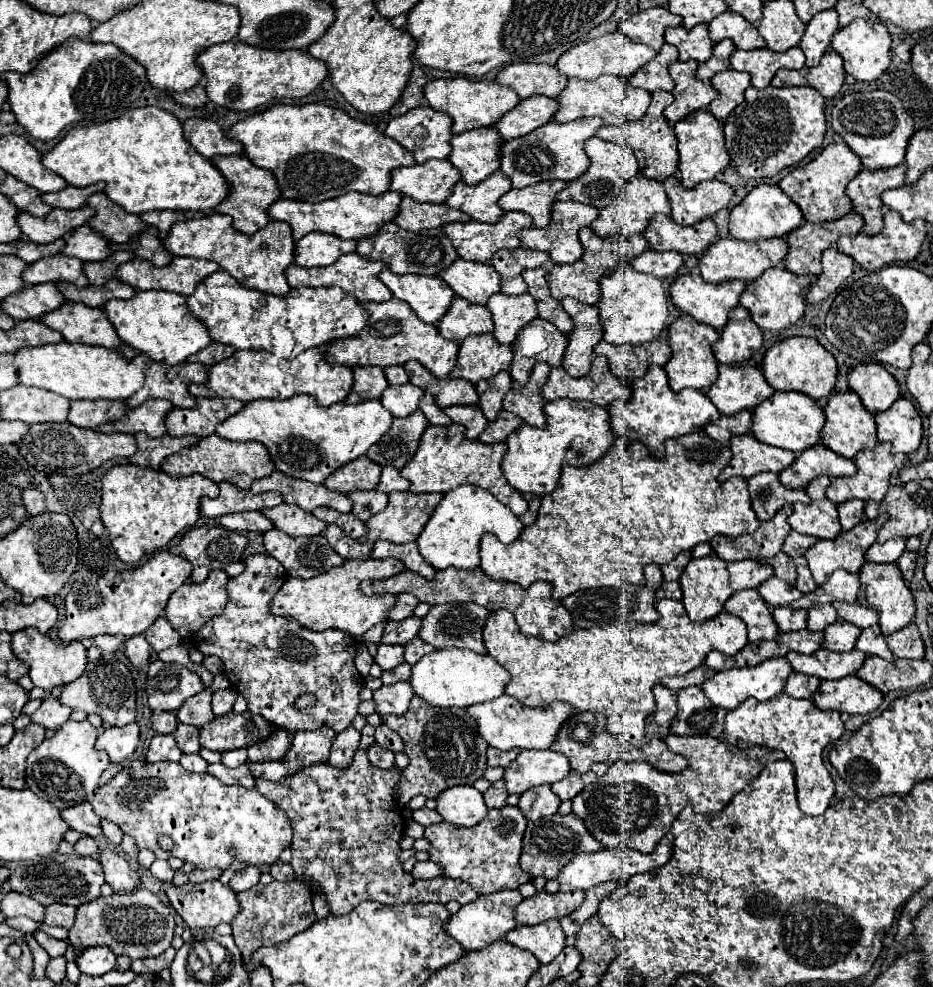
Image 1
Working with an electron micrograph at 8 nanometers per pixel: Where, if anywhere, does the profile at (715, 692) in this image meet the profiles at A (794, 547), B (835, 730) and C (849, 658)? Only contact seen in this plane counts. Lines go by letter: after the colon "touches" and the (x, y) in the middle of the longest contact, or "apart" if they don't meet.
A: apart
B: touches (756, 699)
C: touches (789, 663)

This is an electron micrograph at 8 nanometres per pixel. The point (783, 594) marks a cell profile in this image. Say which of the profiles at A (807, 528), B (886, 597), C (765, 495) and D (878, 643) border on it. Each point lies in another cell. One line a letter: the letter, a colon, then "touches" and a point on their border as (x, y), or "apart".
A: apart
B: apart
C: apart
D: apart

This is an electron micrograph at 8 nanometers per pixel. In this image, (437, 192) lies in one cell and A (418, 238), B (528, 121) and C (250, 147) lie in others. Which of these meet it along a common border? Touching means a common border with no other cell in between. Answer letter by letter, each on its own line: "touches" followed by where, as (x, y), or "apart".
A: apart
B: apart
C: touches (396, 168)

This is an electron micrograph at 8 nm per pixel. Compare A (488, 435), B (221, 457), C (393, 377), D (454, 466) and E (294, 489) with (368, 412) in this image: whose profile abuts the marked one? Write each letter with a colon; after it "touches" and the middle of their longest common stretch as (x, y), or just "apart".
A: apart
B: touches (250, 440)
C: apart
D: apart
E: touches (297, 477)

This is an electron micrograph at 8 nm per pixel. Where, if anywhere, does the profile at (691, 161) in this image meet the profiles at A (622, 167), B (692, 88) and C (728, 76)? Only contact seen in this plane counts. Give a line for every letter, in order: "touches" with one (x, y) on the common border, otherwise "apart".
A: apart
B: touches (689, 114)
C: touches (713, 115)

